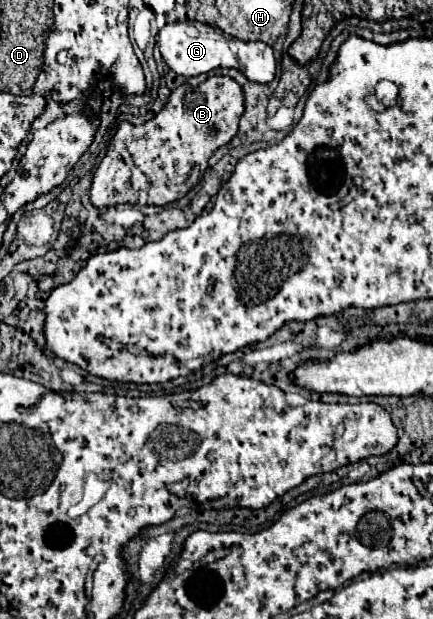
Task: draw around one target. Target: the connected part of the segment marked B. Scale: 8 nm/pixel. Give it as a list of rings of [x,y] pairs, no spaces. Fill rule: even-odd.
[[[214,75],[196,89],[188,83],[176,87],[164,109],[150,121],[142,125],[132,125],[128,121],[120,123],[106,157],[94,173],[90,203],[98,209],[120,203],[166,205],[184,197],[202,179],[212,153],[236,135],[242,113],[244,93],[232,77]],[[126,157],[146,175],[146,189],[132,189],[132,169]]]

